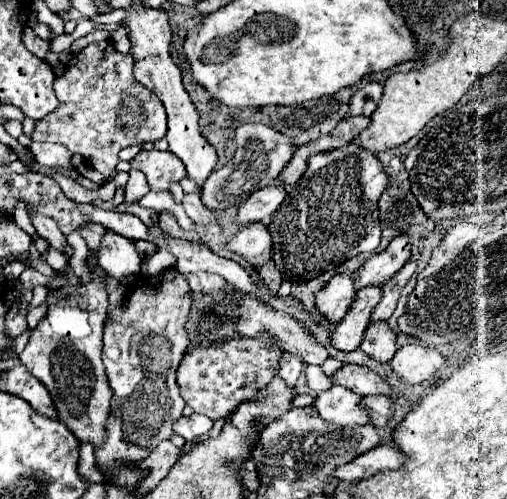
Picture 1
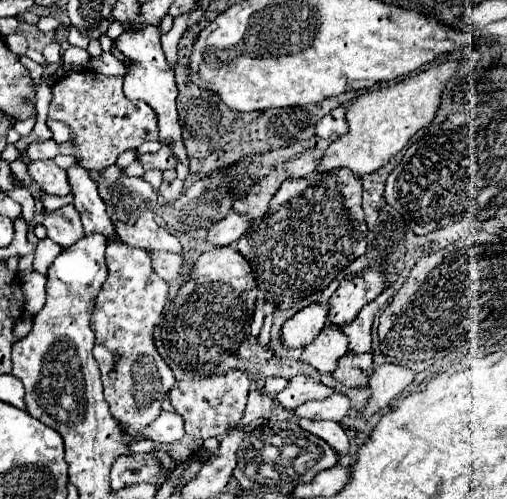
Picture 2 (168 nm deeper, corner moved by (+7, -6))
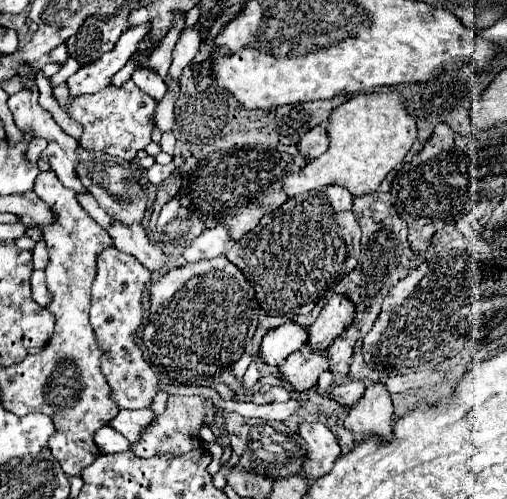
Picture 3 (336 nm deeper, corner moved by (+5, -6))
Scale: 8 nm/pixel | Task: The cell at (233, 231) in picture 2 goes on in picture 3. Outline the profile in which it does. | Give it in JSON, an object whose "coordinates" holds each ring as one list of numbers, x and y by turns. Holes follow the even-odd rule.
{"coordinates":[[215,226,211,230,203,230,199,234,199,238,195,238,191,242,191,246,185,248,185,252,181,254,181,262,183,264,193,264,205,258,215,258,221,256,223,250,229,246,229,232,223,226]]}

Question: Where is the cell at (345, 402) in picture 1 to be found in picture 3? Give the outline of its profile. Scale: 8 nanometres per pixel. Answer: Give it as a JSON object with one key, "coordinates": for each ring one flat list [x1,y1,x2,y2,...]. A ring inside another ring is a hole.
{"coordinates":[[321,422,301,424,299,434,307,444,307,454,301,464,301,474,309,480,327,474,339,456,337,436]]}

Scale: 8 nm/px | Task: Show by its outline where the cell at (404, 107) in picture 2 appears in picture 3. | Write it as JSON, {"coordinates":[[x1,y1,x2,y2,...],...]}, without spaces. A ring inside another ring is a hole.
{"coordinates":[[373,92,355,96,337,106,329,116,327,136,327,152,285,180,283,192,287,198,333,184,345,186,353,196,373,194,381,186,383,178,407,156,417,138,417,128,415,120,405,114,401,92]]}

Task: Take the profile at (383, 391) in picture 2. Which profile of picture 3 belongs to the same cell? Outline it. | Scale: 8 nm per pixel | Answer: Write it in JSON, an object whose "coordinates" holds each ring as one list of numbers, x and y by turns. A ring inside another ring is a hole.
{"coordinates":[[369,384,363,398,349,410,343,426,351,432,375,436,383,442,393,434,393,404,383,384]]}

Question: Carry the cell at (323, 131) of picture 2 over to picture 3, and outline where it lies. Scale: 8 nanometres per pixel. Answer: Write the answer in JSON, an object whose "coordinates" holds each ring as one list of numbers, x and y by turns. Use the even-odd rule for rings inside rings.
{"coordinates":[[317,126,301,136,301,140,297,142,297,148,299,148,299,152,303,152,303,158,315,160,327,150,327,144,329,144,329,138,325,134,325,128]]}

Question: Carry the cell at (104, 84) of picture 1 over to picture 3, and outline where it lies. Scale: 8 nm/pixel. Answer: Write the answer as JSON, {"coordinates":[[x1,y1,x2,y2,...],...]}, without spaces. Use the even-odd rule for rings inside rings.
{"coordinates":[[127,80,121,88,107,86,97,94,91,96,79,96,75,100,69,100,67,86,61,84,53,90,55,98,59,100,61,108,77,122,85,126,85,132,81,136,81,146,91,150,101,150,107,152,115,158,123,160,135,160,135,154,143,150,151,142,151,130,153,130,153,116,155,116,155,106,157,102,145,94,141,88,135,86,133,80]]}

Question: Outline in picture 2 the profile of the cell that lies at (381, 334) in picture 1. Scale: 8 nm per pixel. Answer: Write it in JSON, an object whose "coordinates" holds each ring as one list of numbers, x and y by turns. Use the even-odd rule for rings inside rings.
{"coordinates":[[373,350,365,354,345,354,333,372,337,380,341,380,345,386,365,386,373,374]]}

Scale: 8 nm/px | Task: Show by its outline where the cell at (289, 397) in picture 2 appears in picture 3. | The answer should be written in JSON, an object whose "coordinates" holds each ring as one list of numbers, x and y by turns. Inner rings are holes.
{"coordinates":[[273,386,269,392,261,394,261,392,255,392,251,402,253,404,271,404,271,402,287,402,291,398,291,390,283,388,283,386]]}

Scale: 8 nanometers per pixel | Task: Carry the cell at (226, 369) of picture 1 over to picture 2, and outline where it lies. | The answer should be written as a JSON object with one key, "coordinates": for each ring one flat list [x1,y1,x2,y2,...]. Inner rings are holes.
{"coordinates":[[241,368,227,370,217,376,185,374,183,380,179,380,173,390,169,390,169,402,173,404,175,412,185,418,185,436,177,444,161,444,155,448,169,452,177,462,183,462,191,458,207,438,225,436,229,428,233,428,241,420,251,384,251,376]]}

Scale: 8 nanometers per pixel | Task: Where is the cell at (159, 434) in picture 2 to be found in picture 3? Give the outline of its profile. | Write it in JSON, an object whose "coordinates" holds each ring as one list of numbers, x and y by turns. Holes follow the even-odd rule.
{"coordinates":[[149,408,147,410,119,410,119,414,109,422,109,426,117,430,119,434,123,434,133,444,139,440,143,428,151,424,153,418,155,414]]}

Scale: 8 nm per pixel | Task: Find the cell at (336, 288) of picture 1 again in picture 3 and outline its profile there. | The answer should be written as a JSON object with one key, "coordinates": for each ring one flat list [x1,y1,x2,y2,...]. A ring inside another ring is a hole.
{"coordinates":[[287,322,279,328,269,330,259,346,259,356,269,366,279,366,291,352,299,350,307,340,307,328]]}

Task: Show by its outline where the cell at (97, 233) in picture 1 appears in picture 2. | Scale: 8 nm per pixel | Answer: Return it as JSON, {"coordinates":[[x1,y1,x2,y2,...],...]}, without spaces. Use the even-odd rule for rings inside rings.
{"coordinates":[[67,204,67,206,51,212,43,220,43,224,47,228,47,236,53,242,57,242,61,248,73,246,73,242,77,242,85,236,83,226,81,226,81,218,79,218,77,210,73,210,73,204]]}

